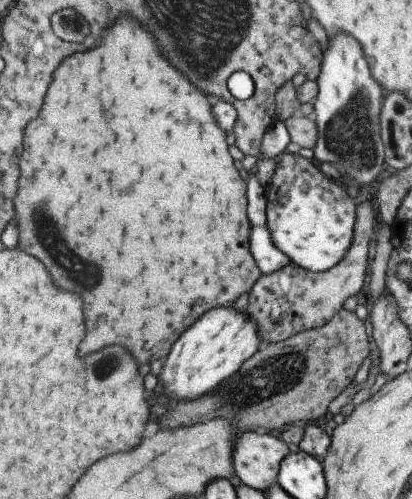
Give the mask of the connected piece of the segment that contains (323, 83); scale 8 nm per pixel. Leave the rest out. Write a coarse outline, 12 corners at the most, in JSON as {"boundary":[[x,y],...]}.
{"boundary":[[359,43],[322,51],[313,159],[370,184],[385,167],[383,89]]}

